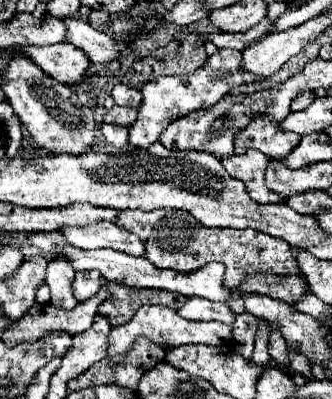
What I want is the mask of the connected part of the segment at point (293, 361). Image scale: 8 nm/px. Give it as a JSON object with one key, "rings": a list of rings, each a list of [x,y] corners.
{"rings":[[[288,349],[288,357],[290,357],[290,371],[292,371],[294,375],[300,373],[300,375],[306,375],[308,381],[314,381],[314,377],[310,375],[310,365],[306,363],[306,357],[304,357],[304,355],[298,355],[296,351]]]}

